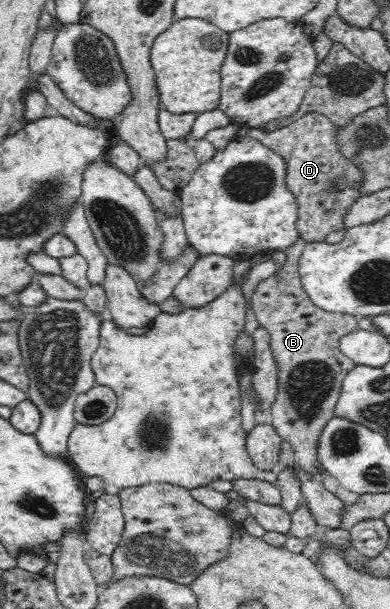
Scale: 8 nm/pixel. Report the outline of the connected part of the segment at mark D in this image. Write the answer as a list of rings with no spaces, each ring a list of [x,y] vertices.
[[[305,112],[291,124],[281,127],[273,132],[240,126],[235,137],[251,137],[265,146],[280,154],[287,163],[286,183],[289,191],[297,198],[299,205],[299,220],[297,220],[297,231],[307,242],[323,242],[331,232],[341,230],[344,227],[344,216],[349,208],[360,197],[359,182],[361,182],[361,169],[345,159],[337,148],[337,128],[324,114],[319,112]]]

